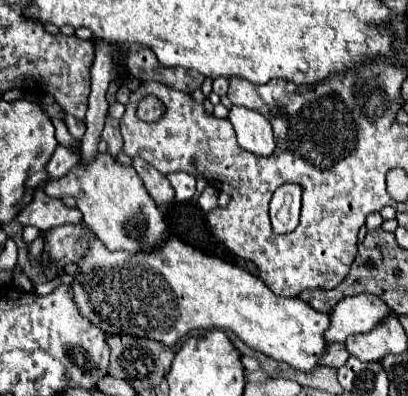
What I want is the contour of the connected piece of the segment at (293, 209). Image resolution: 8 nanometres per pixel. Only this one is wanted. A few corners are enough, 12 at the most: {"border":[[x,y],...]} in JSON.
{"border":[[282,185],[270,203],[276,233],[298,225],[298,185]]}

